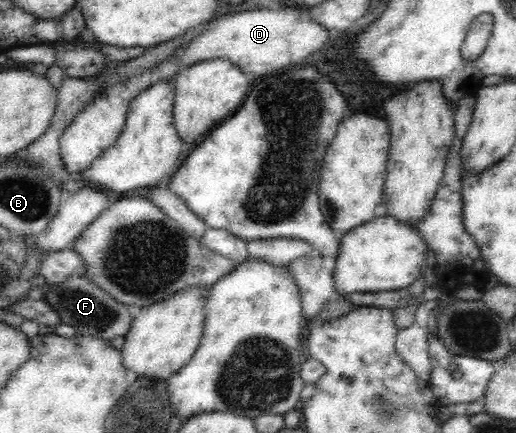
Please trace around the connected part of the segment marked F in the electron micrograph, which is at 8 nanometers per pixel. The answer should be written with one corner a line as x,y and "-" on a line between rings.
74,274
57,285
47,281
39,285
45,290
42,299
58,314
60,322
72,326
81,335
111,340
116,336
125,336
133,323
134,316
128,311
128,305
117,302
111,294
83,276

